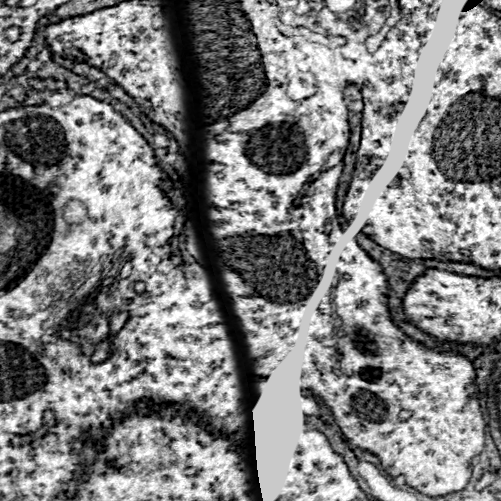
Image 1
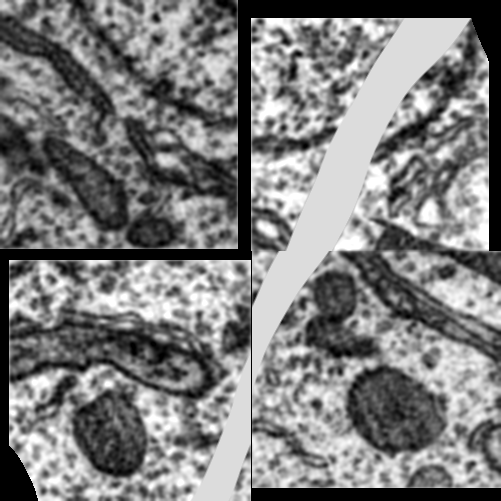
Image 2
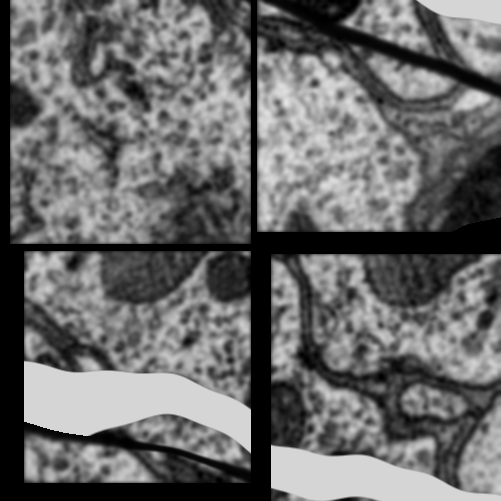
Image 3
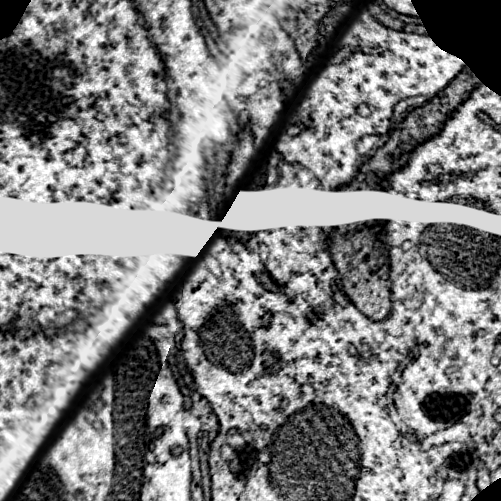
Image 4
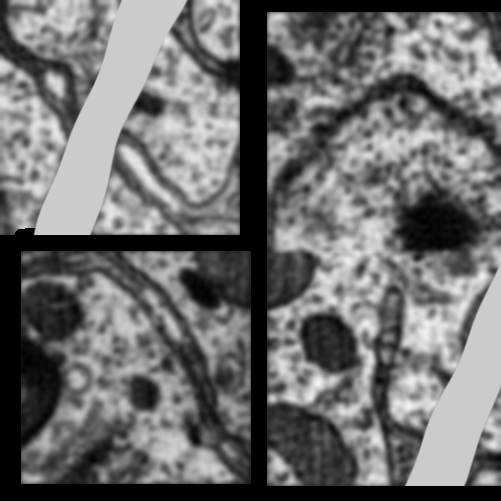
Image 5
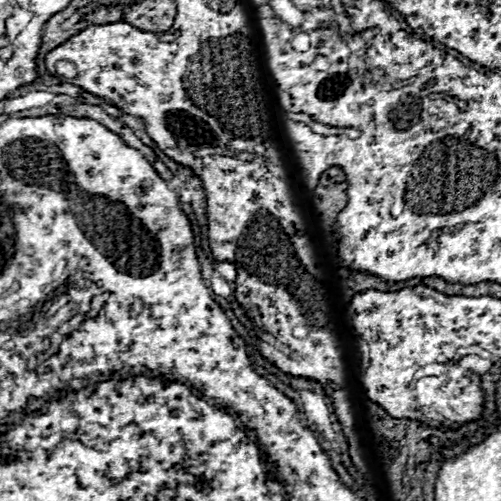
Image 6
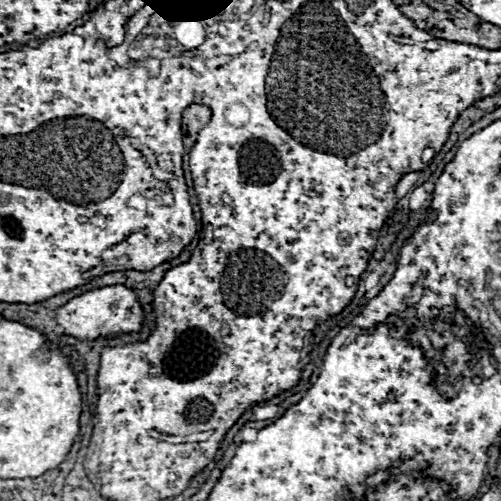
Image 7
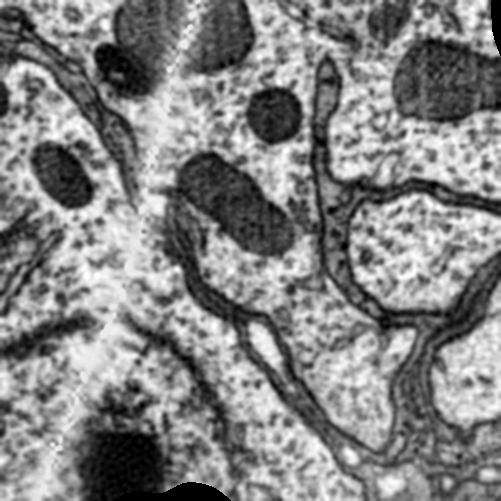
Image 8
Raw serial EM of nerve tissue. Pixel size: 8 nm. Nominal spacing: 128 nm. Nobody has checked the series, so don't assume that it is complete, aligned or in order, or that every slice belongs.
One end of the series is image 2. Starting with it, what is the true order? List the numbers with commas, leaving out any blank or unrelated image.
2, 4, 6, 8, 5, 1, 7, 3

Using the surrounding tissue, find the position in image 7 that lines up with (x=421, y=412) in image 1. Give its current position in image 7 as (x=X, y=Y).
(x=143, y=429)

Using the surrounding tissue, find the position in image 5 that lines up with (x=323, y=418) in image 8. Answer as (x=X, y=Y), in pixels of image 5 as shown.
(x=152, y=179)

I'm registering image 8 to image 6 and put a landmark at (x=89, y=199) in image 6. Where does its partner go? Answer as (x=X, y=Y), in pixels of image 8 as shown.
(x=33, y=139)

